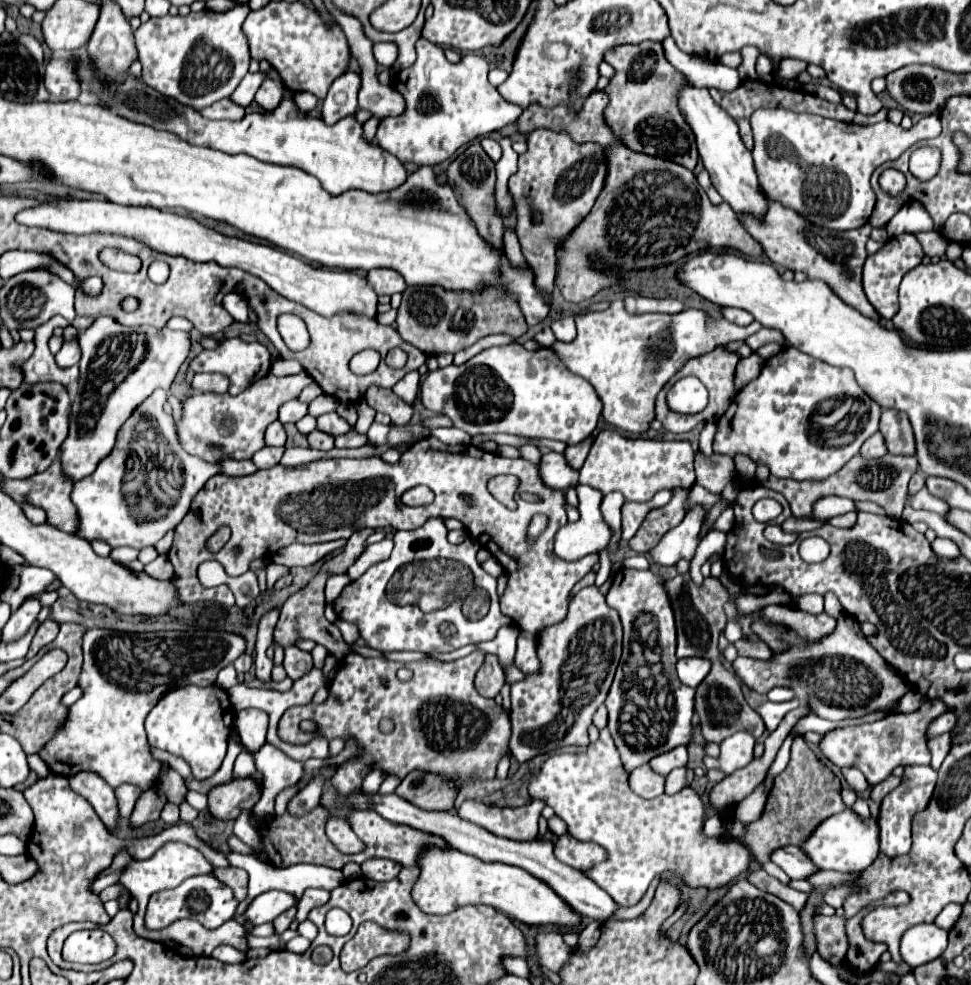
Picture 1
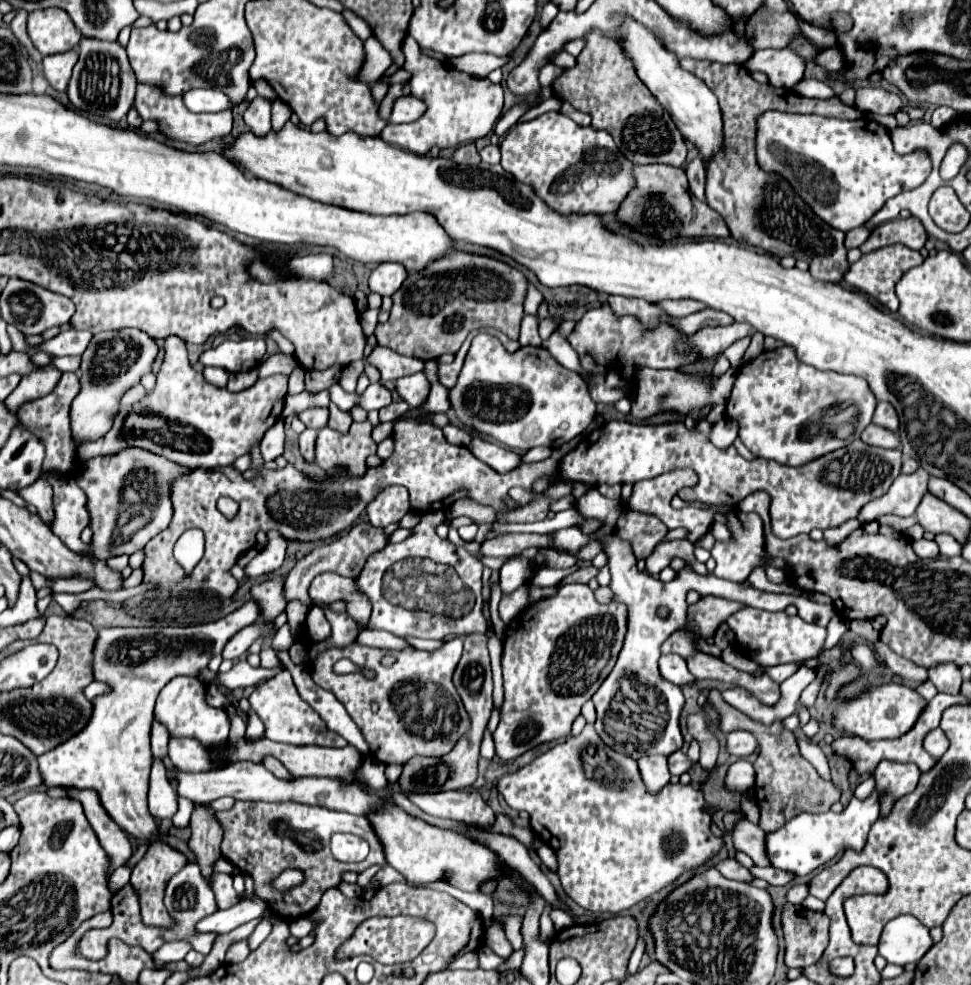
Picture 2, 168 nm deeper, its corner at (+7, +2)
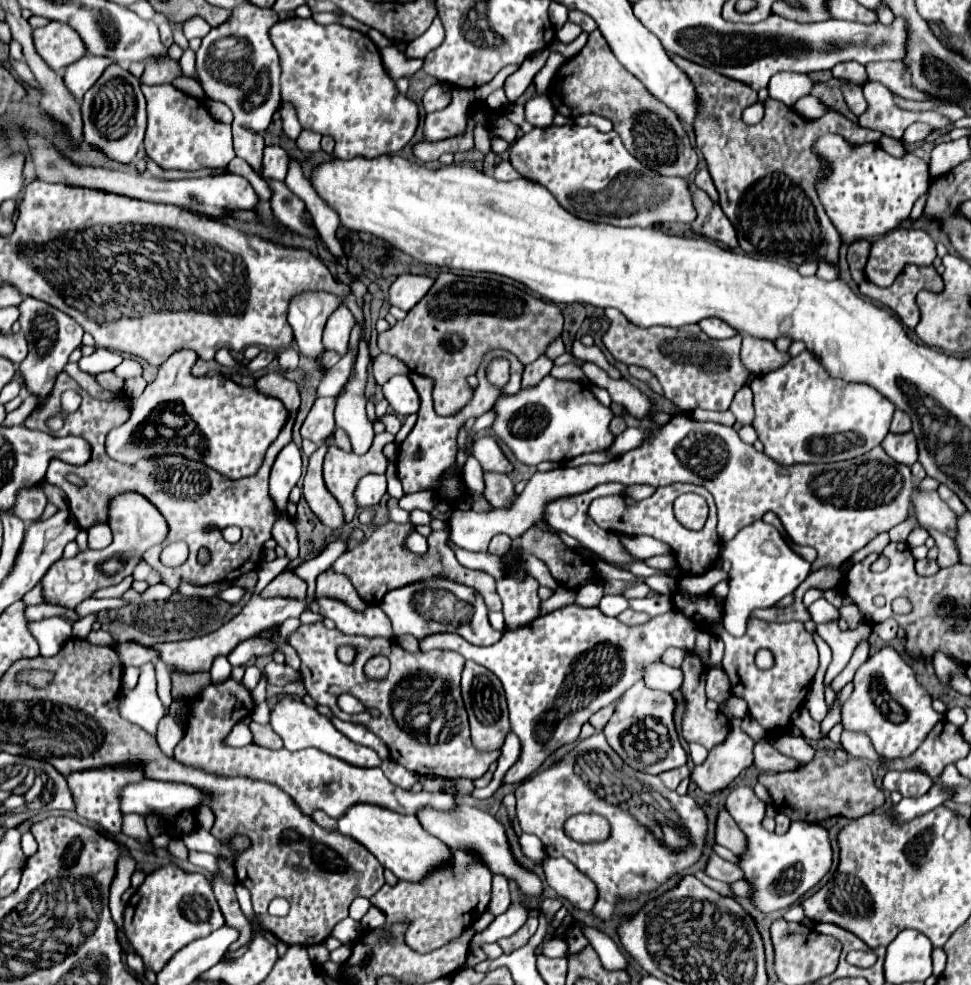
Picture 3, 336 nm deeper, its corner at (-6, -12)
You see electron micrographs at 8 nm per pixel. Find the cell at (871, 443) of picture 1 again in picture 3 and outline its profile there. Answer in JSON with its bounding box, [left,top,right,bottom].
[881,432,917,466]

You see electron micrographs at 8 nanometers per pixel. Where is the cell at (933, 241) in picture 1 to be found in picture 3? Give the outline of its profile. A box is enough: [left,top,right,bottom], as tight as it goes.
[863,228,935,286]

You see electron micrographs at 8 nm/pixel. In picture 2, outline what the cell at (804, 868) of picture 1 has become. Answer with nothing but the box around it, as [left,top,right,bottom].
[734,820,770,866]

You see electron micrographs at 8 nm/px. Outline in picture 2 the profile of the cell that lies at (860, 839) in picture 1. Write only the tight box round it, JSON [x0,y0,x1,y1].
[766,792,880,876]

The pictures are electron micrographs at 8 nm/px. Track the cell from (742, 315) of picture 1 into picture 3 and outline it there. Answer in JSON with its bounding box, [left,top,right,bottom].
[603,308,751,412]

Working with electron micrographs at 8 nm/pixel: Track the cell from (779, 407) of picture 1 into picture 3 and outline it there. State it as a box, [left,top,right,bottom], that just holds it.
[751,350,895,466]

